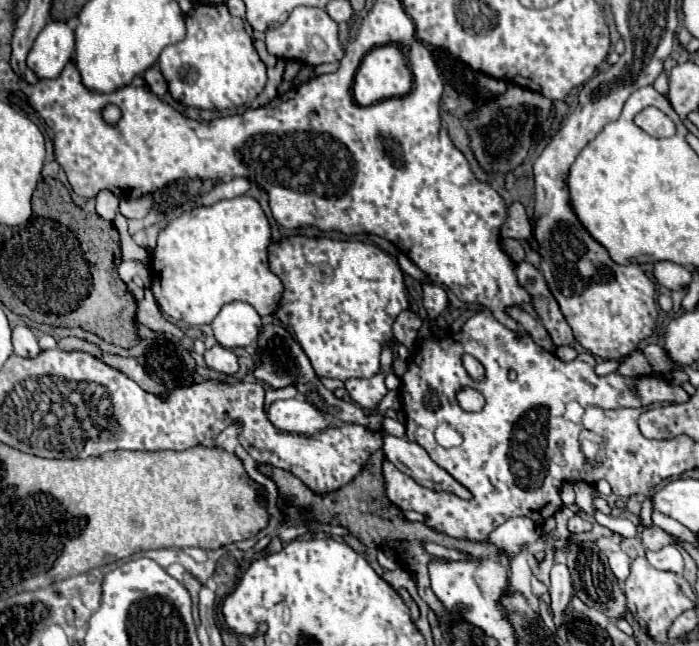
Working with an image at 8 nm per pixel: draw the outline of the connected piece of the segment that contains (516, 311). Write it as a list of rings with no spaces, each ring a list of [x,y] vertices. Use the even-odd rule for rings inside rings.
[[[512,306],[506,310],[522,328],[524,332],[528,332],[532,336],[532,340],[536,340],[536,344],[540,344],[544,350],[548,352],[556,352],[556,346],[550,338],[550,334],[546,332],[546,328],[540,324],[540,320],[536,320],[534,316],[530,316],[526,310],[522,310],[520,306]]]

